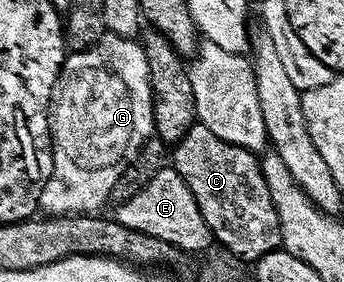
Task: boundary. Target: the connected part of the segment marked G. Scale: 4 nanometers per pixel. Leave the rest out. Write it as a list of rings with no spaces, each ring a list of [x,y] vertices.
[[[108,35],[90,49],[69,52],[60,66],[60,78],[56,80],[50,128],[52,174],[46,187],[42,187],[39,208],[48,215],[95,214],[103,210],[100,208],[106,203],[109,204],[114,183],[118,183],[122,171],[126,171],[134,155],[138,155],[140,148],[154,133],[152,88],[143,44],[131,37]]]

